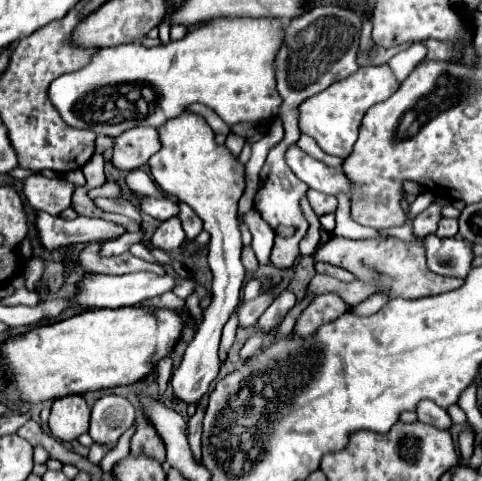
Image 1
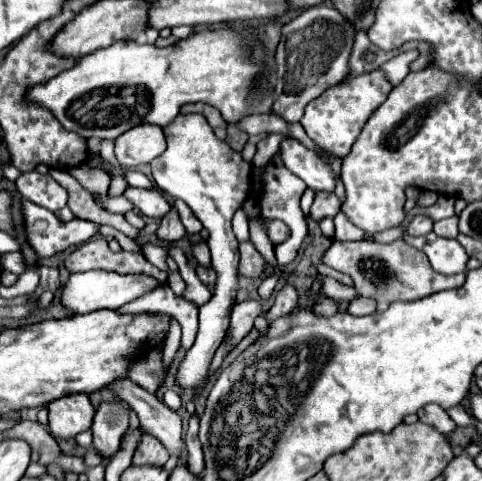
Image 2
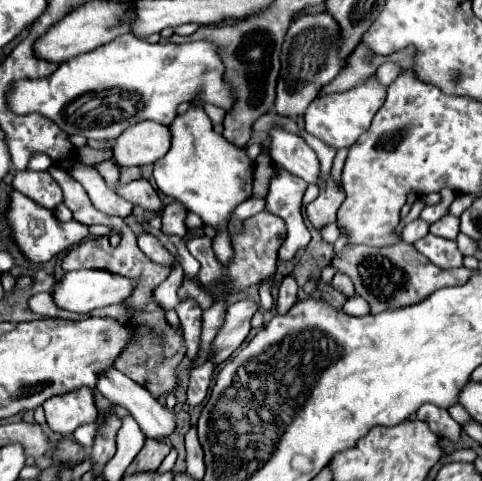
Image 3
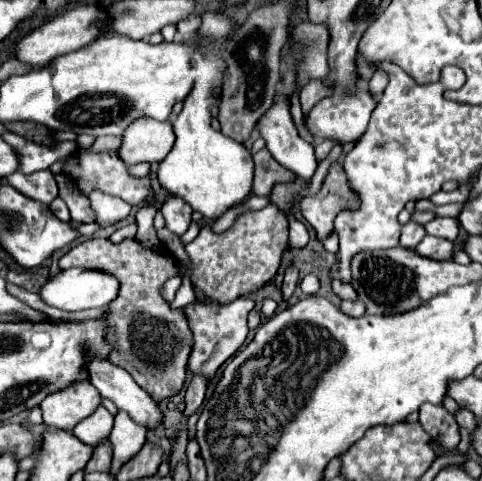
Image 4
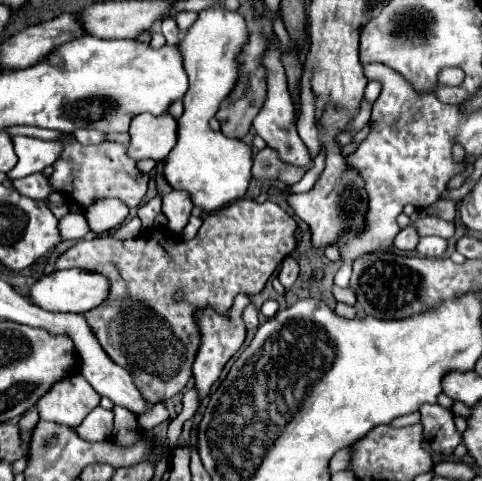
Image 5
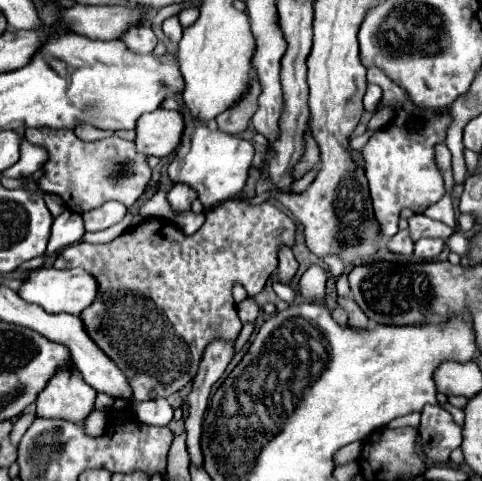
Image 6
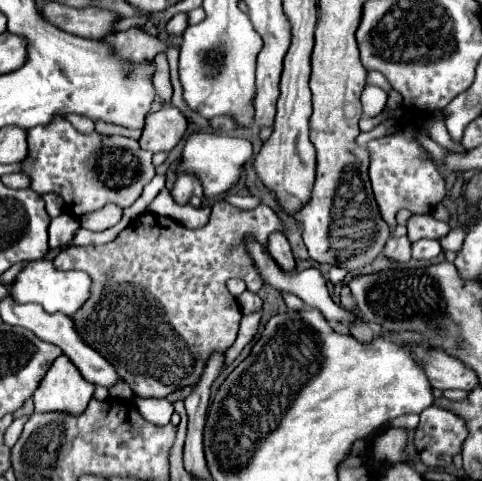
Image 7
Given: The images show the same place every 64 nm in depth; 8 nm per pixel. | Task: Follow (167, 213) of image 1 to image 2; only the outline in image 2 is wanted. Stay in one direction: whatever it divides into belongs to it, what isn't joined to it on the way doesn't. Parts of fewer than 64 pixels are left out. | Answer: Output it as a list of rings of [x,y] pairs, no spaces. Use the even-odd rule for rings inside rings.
[[[128,186],[124,190],[124,196],[144,216],[150,216],[150,218],[162,218],[170,210],[170,204],[164,200],[164,196],[162,196],[162,192],[158,188],[134,188],[134,186]]]

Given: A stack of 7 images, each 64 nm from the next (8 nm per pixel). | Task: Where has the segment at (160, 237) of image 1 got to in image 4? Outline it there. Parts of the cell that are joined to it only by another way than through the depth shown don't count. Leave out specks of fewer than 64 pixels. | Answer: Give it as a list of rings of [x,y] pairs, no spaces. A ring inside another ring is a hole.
[[[168,196],[160,212],[166,218],[166,228],[176,236],[182,236],[192,222],[192,206],[178,196]]]

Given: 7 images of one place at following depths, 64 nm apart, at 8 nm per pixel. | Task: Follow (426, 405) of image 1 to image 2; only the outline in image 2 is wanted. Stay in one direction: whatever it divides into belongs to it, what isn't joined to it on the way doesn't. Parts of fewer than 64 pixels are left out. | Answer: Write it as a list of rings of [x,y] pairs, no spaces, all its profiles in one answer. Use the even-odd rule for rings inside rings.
[[[426,404],[424,408],[420,408],[418,418],[420,418],[420,422],[434,426],[434,428],[436,428],[440,434],[444,434],[444,436],[448,436],[448,434],[452,434],[452,432],[456,430],[456,424],[454,424],[454,420],[448,416],[448,412],[446,412],[444,408],[436,406],[436,404]]]

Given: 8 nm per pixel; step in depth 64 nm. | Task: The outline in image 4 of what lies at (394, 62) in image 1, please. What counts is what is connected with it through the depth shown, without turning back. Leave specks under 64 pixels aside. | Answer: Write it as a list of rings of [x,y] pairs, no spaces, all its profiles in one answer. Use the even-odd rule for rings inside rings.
[[[376,72],[376,74],[372,76],[372,80],[368,82],[368,90],[372,92],[372,96],[380,96],[380,94],[384,92],[386,84],[388,84],[386,74],[384,74],[384,72]]]

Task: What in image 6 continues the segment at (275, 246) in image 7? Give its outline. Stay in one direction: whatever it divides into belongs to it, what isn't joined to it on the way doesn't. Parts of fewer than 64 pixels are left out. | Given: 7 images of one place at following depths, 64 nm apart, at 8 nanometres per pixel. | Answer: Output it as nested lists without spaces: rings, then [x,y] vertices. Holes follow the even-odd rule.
[[[280,244],[280,248],[278,248],[278,280],[282,284],[288,284],[294,278],[296,270],[298,270],[298,262],[296,262],[292,250],[288,246]]]

